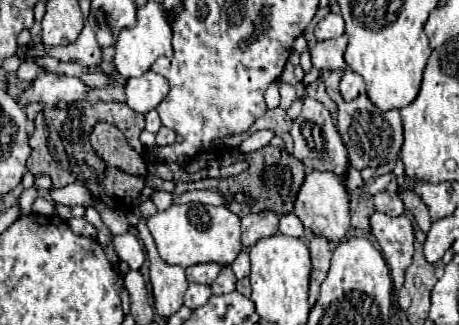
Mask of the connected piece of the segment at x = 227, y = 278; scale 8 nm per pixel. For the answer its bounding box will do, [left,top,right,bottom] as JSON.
[211,267,237,295]

